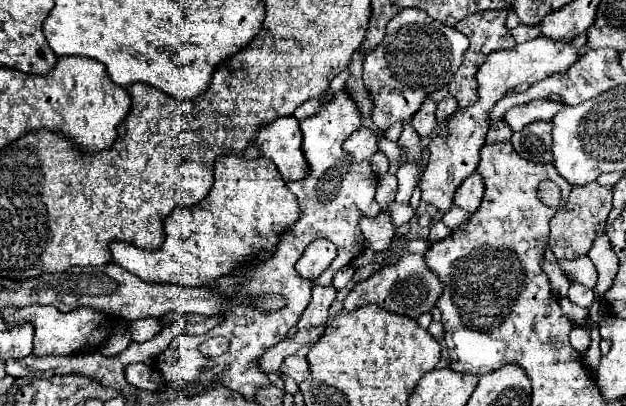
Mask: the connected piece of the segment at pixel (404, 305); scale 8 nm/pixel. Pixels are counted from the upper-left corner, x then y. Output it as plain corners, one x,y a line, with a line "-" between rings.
406,254
394,264
388,264
376,274
372,274
368,280
358,282
346,296
344,308
352,312
364,304
378,304
390,312
396,312
408,318
418,318
420,314
428,314
436,306
440,294
442,294
442,282
438,280
436,272
430,272
430,268
426,268
424,256

